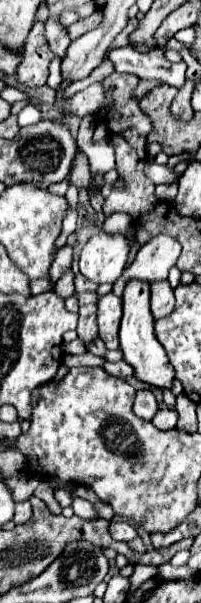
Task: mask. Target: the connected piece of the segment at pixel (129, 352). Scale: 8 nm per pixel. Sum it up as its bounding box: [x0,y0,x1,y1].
[120,279,174,389]

